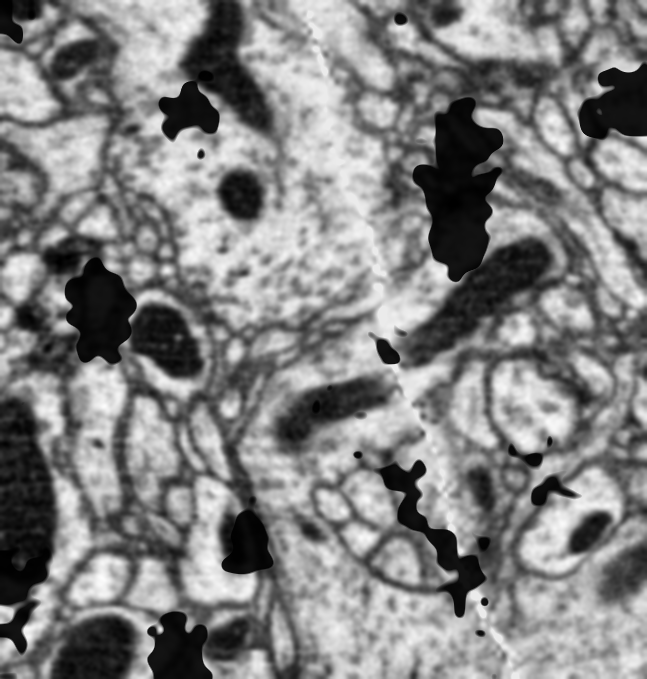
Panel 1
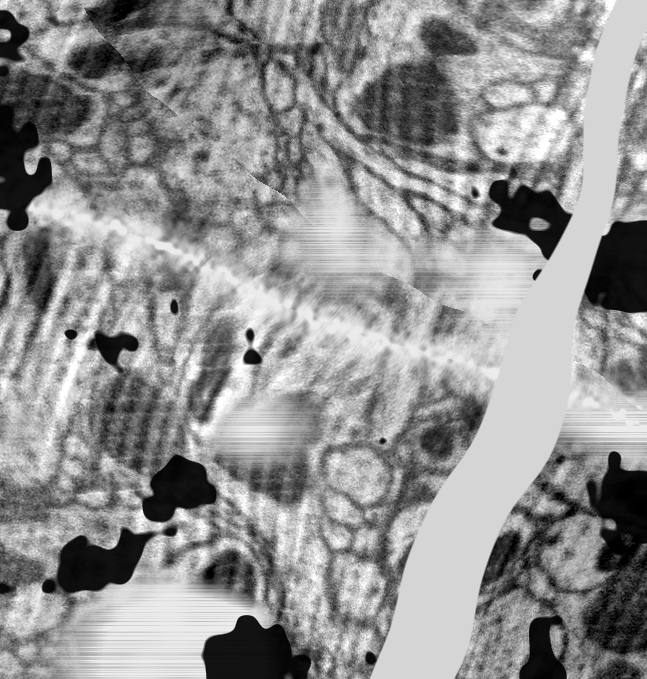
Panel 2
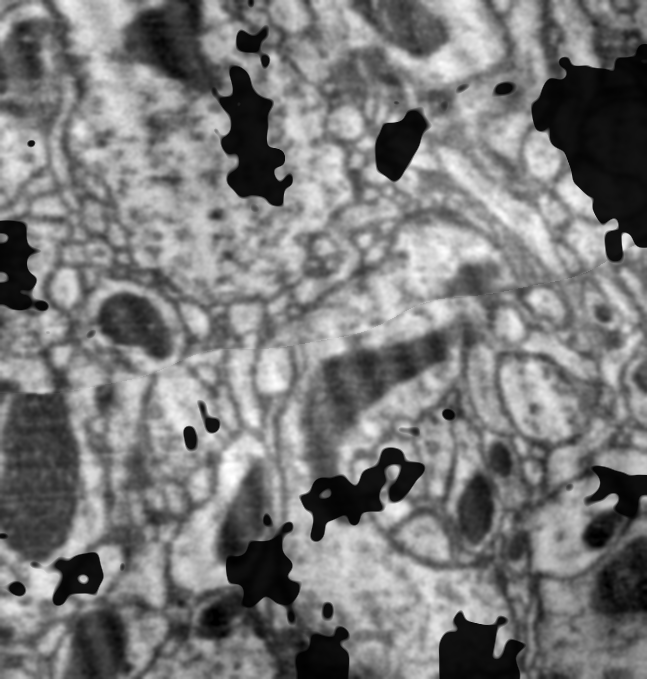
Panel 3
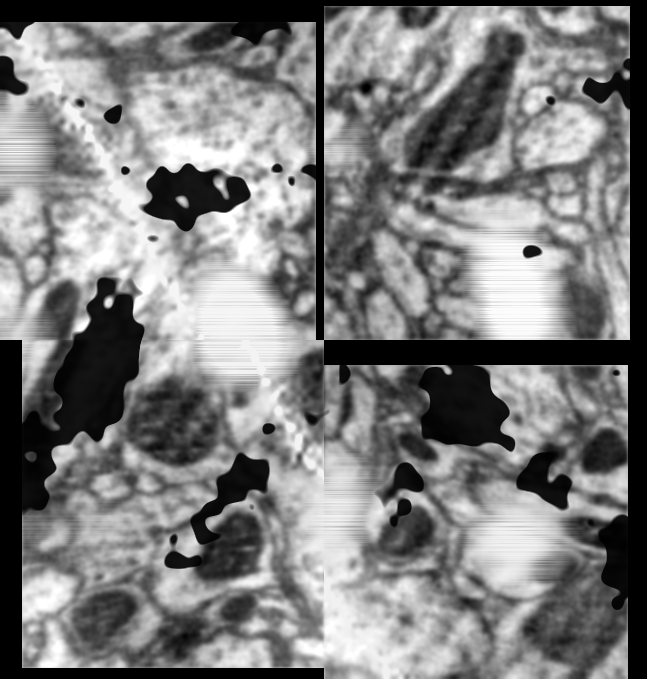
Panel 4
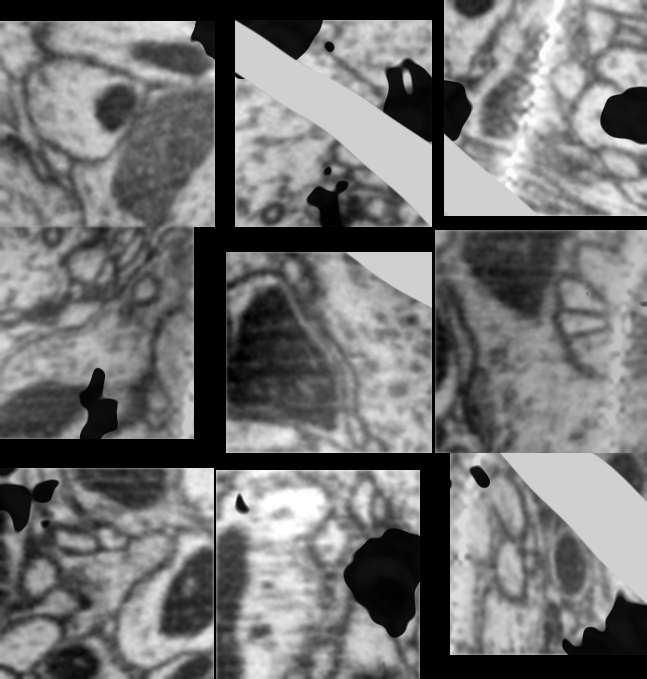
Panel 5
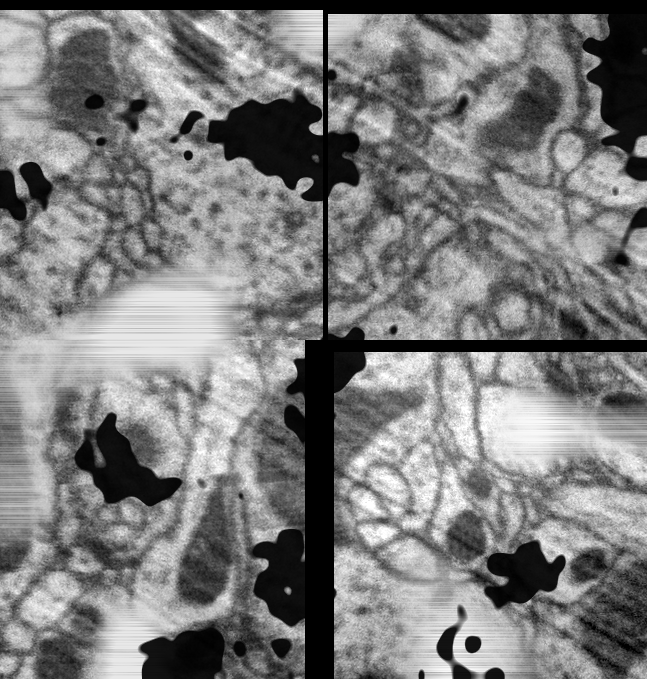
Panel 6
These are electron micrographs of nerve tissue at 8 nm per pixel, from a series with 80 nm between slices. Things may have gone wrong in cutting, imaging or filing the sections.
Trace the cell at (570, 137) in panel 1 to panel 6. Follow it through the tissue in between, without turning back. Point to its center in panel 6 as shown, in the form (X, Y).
(571, 148)

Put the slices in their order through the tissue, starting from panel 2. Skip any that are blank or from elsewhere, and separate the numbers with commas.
2, 4, 5, 6, 3, 1

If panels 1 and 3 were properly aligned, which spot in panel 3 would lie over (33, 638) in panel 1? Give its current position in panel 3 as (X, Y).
(53, 628)

